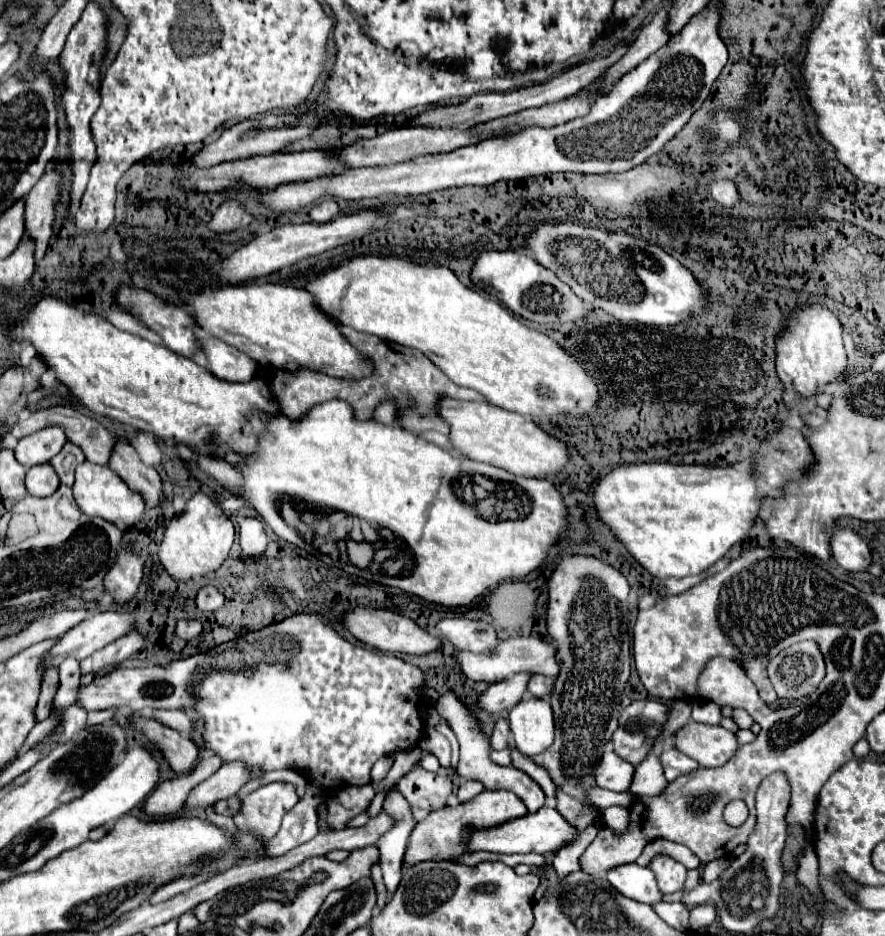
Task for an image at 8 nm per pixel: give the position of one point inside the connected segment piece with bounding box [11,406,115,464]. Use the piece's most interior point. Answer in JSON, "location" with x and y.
{"location":[96,443]}

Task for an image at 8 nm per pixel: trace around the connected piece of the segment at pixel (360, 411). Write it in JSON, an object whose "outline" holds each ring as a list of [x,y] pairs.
{"outline":[[[341,326],[341,332],[365,354],[369,354],[375,362],[375,372],[369,378],[363,380],[343,380],[343,378],[333,378],[321,372],[313,372],[313,370],[297,370],[297,372],[275,372],[275,376],[271,378],[271,388],[273,394],[277,396],[283,414],[289,420],[301,420],[315,404],[323,404],[327,400],[347,400],[355,412],[357,420],[369,420],[371,414],[375,412],[375,408],[389,400],[395,402],[397,406],[397,424],[403,430],[409,432],[429,432],[429,430],[437,430],[443,436],[449,436],[449,424],[439,416],[439,402],[443,398],[457,398],[457,400],[481,400],[483,396],[479,396],[479,392],[471,390],[471,388],[461,388],[457,384],[453,384],[445,372],[441,372],[439,368],[435,368],[435,364],[431,364],[431,360],[427,360],[427,356],[423,356],[423,352],[415,350],[415,348],[405,348],[399,344],[393,344],[389,340],[383,340],[379,336],[373,334],[365,334],[365,332],[357,332],[349,326]]]}

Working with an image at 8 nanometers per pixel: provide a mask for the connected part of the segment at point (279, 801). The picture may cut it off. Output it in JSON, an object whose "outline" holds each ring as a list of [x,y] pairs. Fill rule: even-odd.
{"outline":[[[267,784],[243,800],[233,822],[241,832],[251,832],[251,836],[259,840],[269,840],[277,834],[281,818],[297,804],[297,800],[299,798],[291,784]]]}

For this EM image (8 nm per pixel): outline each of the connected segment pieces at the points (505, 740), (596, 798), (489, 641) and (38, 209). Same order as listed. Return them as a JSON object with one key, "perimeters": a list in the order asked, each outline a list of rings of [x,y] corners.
{"perimeters":[[[[499,718],[495,724],[495,730],[491,734],[491,748],[493,750],[505,750],[511,744],[511,730],[505,718]]],[[[597,788],[597,790],[591,790],[591,804],[593,806],[599,806],[599,808],[609,808],[609,806],[625,806],[629,808],[635,800],[635,796],[631,792],[611,792],[611,790],[603,790],[603,788]]],[[[445,618],[437,624],[439,632],[459,650],[495,652],[499,636],[487,622],[473,622],[465,618]]],[[[49,166],[43,178],[25,196],[25,238],[35,242],[35,266],[45,256],[47,242],[51,236],[51,222],[55,216],[59,174]]]]}

